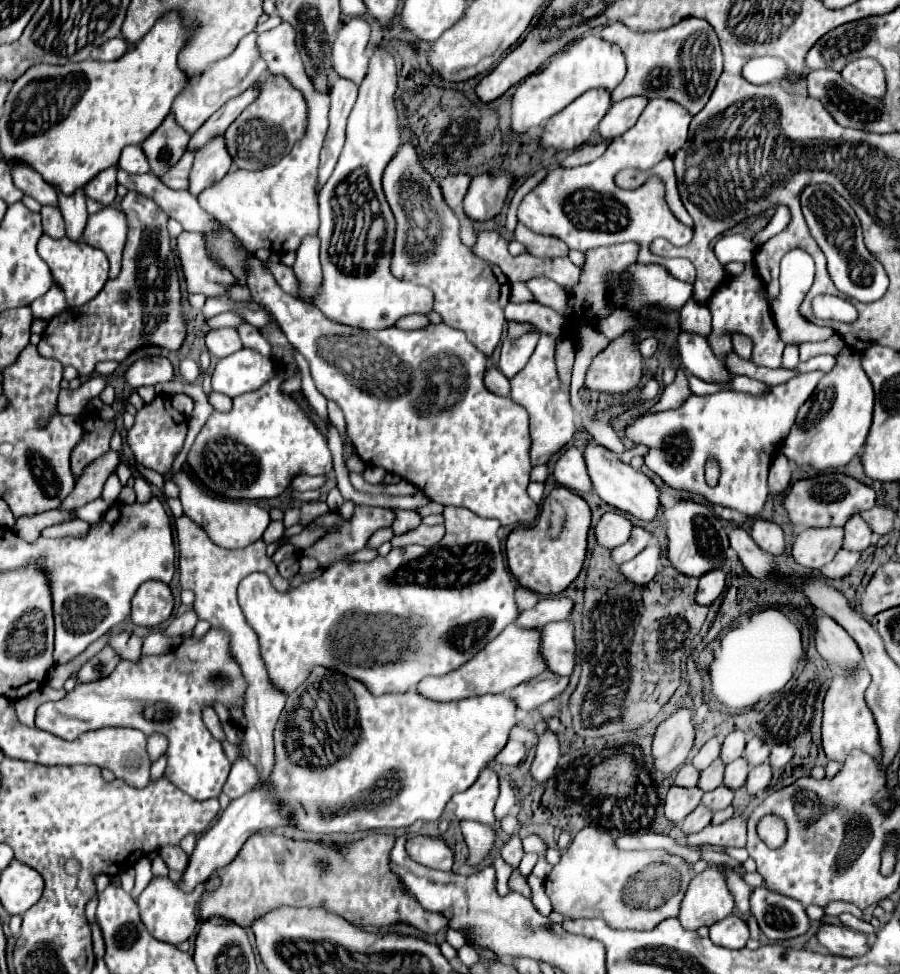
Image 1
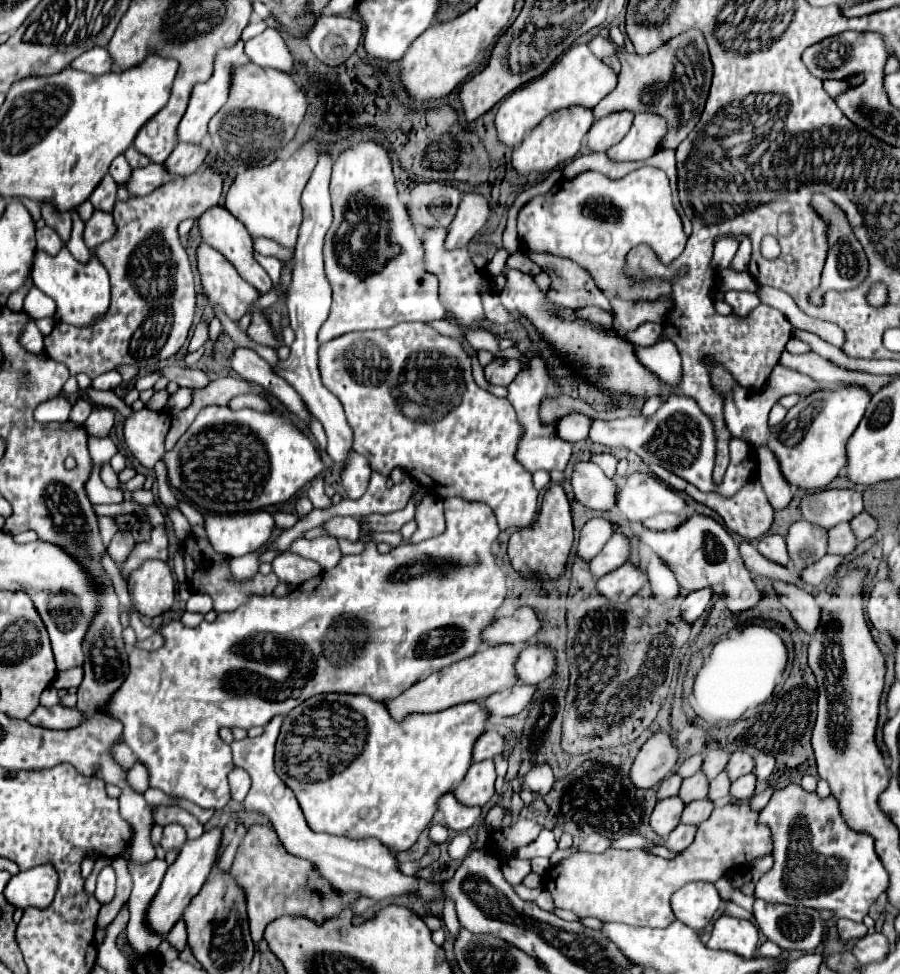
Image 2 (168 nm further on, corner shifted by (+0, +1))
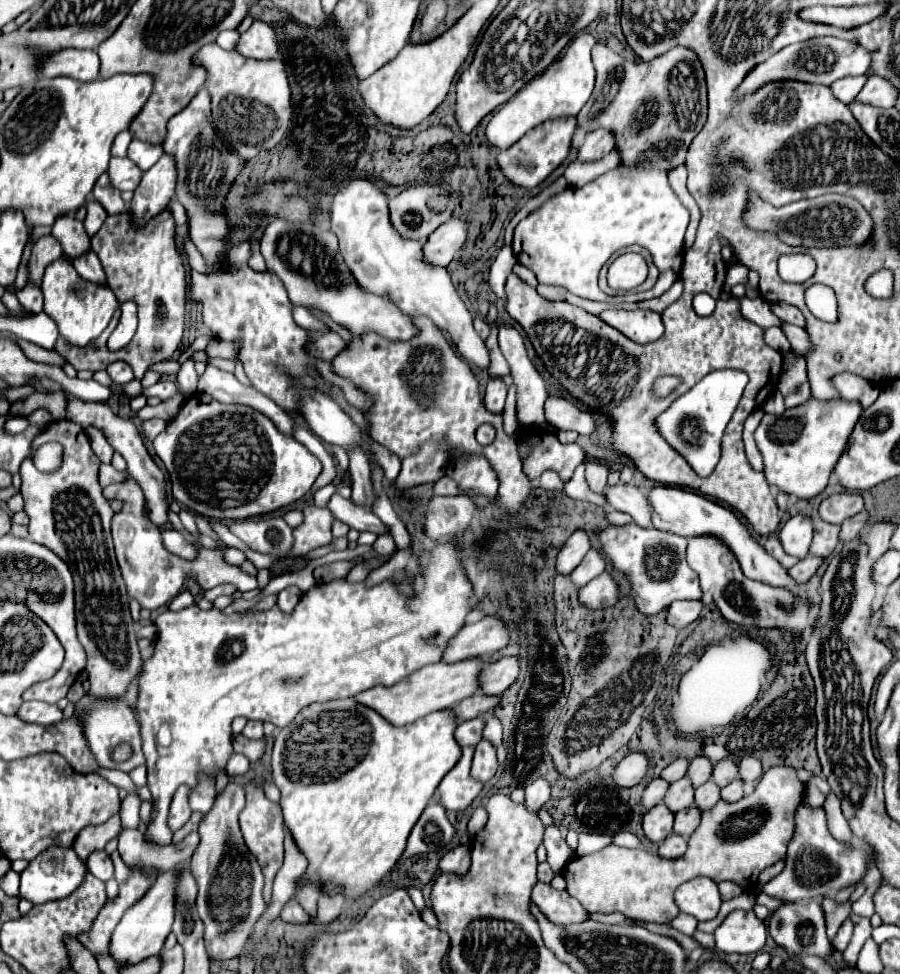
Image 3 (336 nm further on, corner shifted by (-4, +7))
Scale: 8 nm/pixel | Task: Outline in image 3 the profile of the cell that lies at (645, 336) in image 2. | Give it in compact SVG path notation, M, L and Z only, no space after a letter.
M635 309L635 311L603 311L599 315L605 323L619 329L635 343L651 343L663 335L663 321L661 315L655 311Z

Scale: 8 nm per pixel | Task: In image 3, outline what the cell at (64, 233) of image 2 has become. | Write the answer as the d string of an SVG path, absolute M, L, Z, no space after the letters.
M73 215L59 216L53 223L51 235L61 241L63 251L69 257L77 257L81 251L89 249L89 235L83 229L83 223L77 221Z

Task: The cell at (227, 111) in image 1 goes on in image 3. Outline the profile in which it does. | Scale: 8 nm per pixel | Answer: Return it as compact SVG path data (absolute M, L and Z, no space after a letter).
M165 153L143 177L141 185L135 189L131 201L131 215L137 223L145 223L149 217L161 213L169 205L177 187L177 165L175 157Z

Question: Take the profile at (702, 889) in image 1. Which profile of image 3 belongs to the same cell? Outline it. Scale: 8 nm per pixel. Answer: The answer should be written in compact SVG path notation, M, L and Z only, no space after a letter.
M695 877L677 887L675 903L683 913L693 915L697 921L709 921L719 913L721 895L715 881L707 877Z

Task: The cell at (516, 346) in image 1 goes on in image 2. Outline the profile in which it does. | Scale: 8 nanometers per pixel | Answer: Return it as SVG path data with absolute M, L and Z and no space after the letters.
M503 359L503 361L493 361L485 367L485 379L491 385L509 385L517 373L521 371L521 363L517 359Z

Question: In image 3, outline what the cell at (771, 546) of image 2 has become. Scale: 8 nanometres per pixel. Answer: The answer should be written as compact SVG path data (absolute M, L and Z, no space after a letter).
M773 535L773 537L769 537L767 541L765 541L765 551L769 553L769 555L773 555L781 565L785 565L787 569L789 567L793 567L799 559L797 557L791 557L791 555L787 555L785 553L785 549L783 549L783 545L781 545L781 541L779 541L779 537L777 535Z

